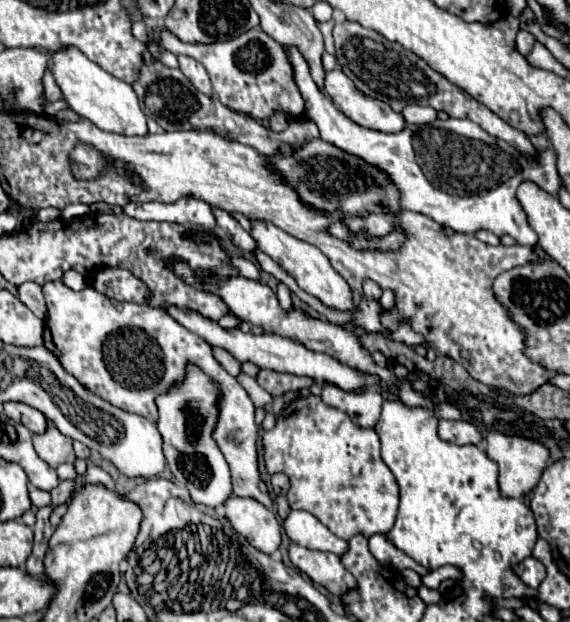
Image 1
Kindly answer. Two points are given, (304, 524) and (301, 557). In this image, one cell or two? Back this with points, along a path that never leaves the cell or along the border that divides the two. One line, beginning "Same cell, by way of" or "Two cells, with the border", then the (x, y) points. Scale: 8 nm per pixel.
Two cells, with the border (291, 543), (297, 544), (298, 546), (303, 546), (304, 548), (309, 548), (310, 550), (333, 552), (334, 554), (337, 554), (340, 557)

